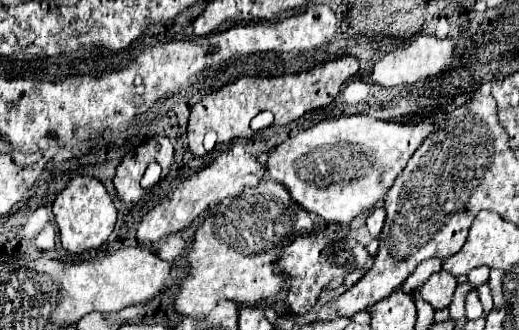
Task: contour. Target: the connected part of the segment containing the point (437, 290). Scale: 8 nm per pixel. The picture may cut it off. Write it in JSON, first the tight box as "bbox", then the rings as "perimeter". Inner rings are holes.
{"bbox":[420,271,456,311],"perimeter":[[[438,271],[432,273],[430,279],[420,287],[420,295],[426,303],[430,303],[436,311],[450,307],[450,301],[454,299],[454,289],[456,289],[456,277],[450,275],[448,271]]]}

